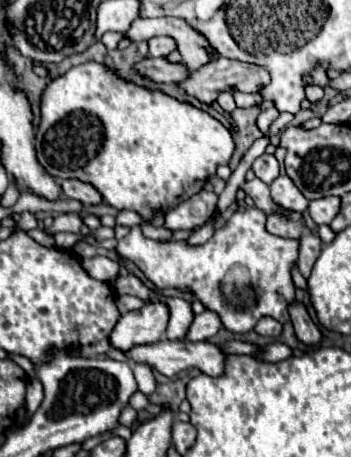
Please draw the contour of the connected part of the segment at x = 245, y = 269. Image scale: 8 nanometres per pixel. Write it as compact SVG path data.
M257 207L237 211L227 225L215 231L215 235L201 247L189 247L185 241L151 241L145 239L139 225L135 225L129 235L117 241L117 251L133 253L133 263L159 289L179 289L189 293L193 299L201 301L205 309L215 311L227 331L249 333L261 317L273 317L279 323L287 323L291 319L289 301L295 301L291 269L297 263L299 239L283 239L267 233L265 219L265 213Z

